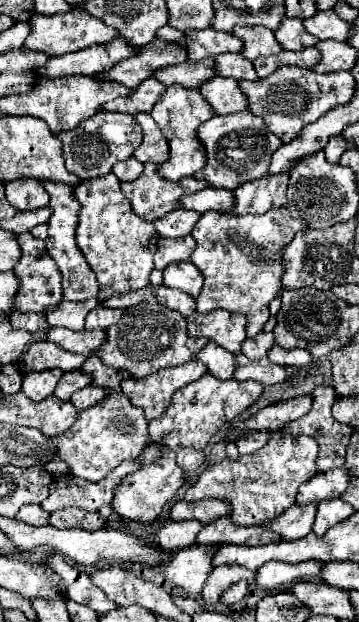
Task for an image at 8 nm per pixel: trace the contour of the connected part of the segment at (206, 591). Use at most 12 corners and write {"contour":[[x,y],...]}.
{"contour":[[236,566],[214,568],[202,592],[206,604],[216,604],[230,584],[252,582],[254,572]]}

